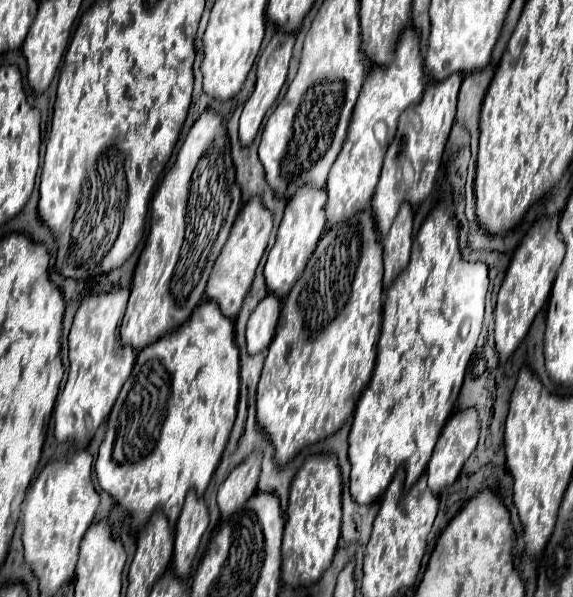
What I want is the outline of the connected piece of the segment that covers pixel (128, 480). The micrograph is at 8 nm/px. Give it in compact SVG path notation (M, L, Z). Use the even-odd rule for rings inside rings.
M212 299L202 301L192 311L188 321L176 331L164 335L138 353L136 369L132 369L132 375L124 383L112 407L106 423L106 435L94 463L98 485L130 513L134 529L142 527L156 509L166 513L170 525L174 527L186 491L204 489L208 485L236 419L238 387L240 379L234 323L222 315L220 307Z

